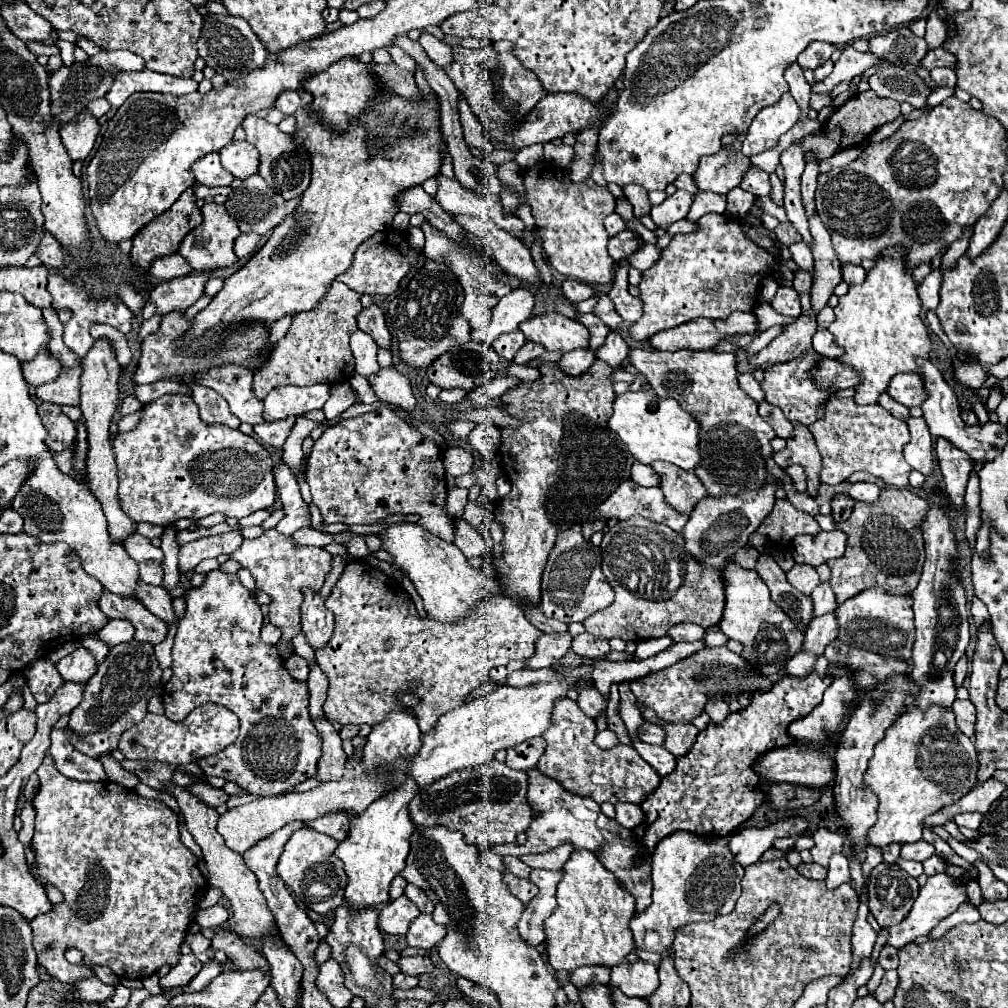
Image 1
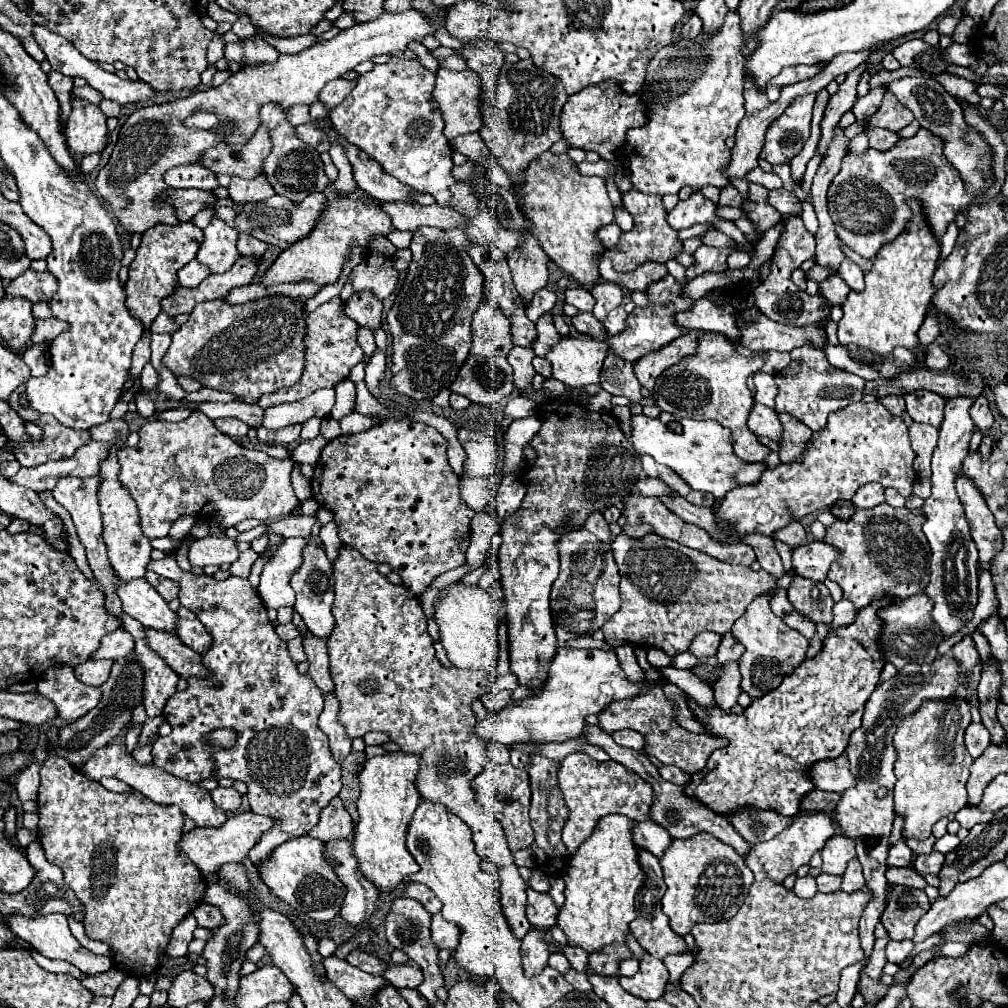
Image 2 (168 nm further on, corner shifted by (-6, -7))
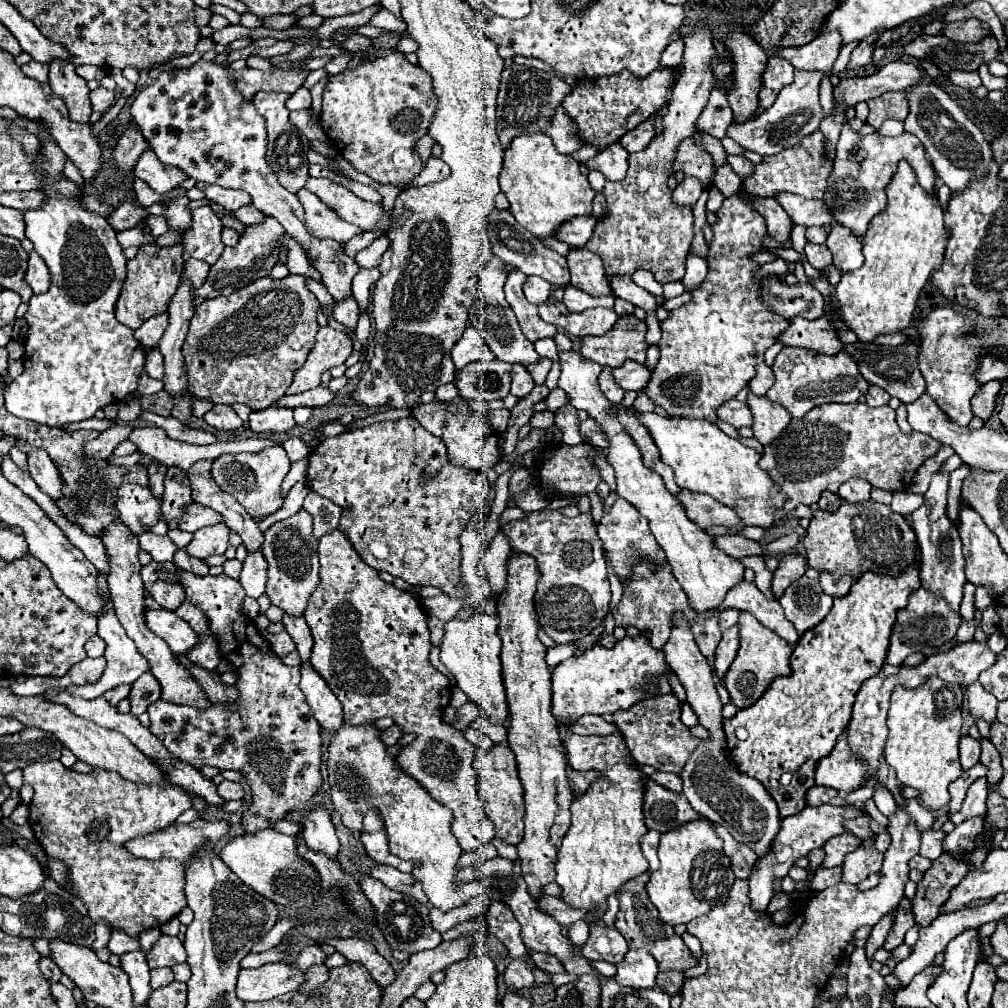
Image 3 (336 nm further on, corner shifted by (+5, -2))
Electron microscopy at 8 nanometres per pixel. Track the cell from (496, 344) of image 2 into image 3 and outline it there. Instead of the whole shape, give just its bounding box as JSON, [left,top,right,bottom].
[452,326,494,370]

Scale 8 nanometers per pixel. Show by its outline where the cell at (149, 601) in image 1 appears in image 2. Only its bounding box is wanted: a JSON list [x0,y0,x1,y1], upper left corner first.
[177,617,211,653]

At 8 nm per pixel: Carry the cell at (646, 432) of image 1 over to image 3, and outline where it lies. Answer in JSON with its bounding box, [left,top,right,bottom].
[640,414,810,530]

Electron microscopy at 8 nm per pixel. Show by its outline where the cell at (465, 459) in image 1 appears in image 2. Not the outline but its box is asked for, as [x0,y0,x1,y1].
[457,429,499,479]

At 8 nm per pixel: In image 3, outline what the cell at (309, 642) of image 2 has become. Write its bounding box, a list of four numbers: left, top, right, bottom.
[282,614,312,662]

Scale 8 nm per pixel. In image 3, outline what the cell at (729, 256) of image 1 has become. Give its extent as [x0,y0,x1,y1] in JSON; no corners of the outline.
[580,314,648,368]

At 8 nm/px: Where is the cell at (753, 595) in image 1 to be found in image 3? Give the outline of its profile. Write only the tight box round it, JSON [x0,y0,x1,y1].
[724,612,792,710]

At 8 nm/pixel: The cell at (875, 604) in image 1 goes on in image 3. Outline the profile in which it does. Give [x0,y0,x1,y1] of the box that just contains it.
[886,588,962,666]

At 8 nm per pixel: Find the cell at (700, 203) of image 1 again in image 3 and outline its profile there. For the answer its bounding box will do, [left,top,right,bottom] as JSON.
[714,164,742,196]

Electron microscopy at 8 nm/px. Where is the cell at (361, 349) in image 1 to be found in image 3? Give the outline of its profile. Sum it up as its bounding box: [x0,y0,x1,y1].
[334,296,358,328]

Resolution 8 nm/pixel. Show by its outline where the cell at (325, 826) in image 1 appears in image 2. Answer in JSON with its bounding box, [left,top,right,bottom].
[309,797,353,843]

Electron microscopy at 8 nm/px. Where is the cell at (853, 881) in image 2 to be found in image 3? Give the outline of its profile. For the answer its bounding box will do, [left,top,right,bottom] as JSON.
[842,842,884,884]

